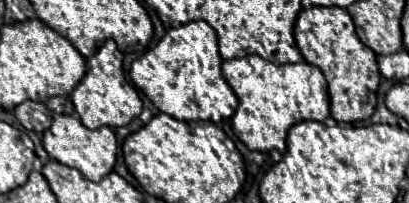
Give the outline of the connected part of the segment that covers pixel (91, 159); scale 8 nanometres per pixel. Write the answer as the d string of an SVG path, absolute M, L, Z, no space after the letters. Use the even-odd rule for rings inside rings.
M55 115L51 127L43 133L43 147L51 159L77 169L85 179L99 181L103 175L113 171L115 157L117 157L117 139L111 127L87 129L77 117L73 115Z

